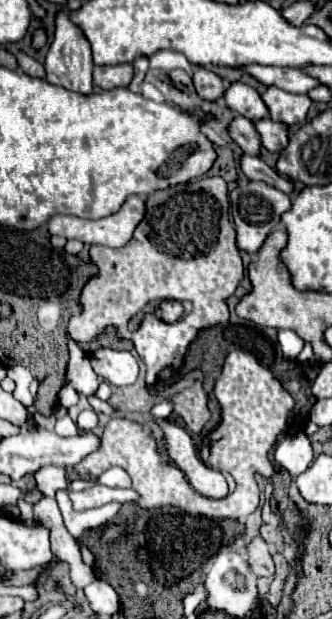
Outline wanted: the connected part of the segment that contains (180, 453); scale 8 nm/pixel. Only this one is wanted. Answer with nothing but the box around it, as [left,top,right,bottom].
[157,419,227,499]

